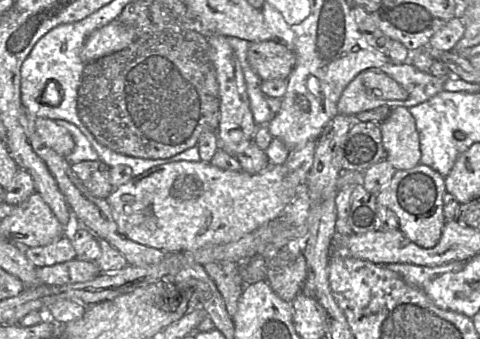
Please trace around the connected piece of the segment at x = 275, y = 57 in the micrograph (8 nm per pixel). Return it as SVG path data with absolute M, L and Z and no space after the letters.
M277 39L250 42L247 61L262 81L287 80L296 64L295 53Z

